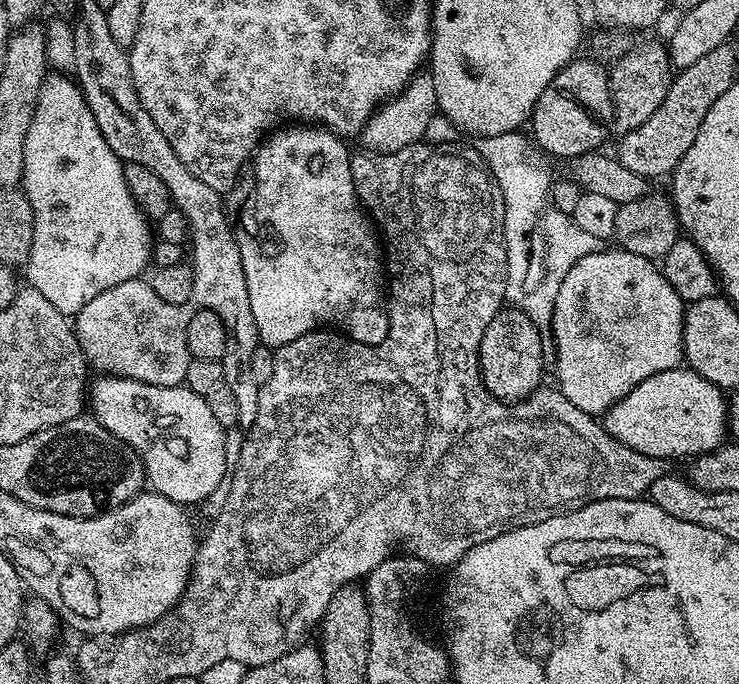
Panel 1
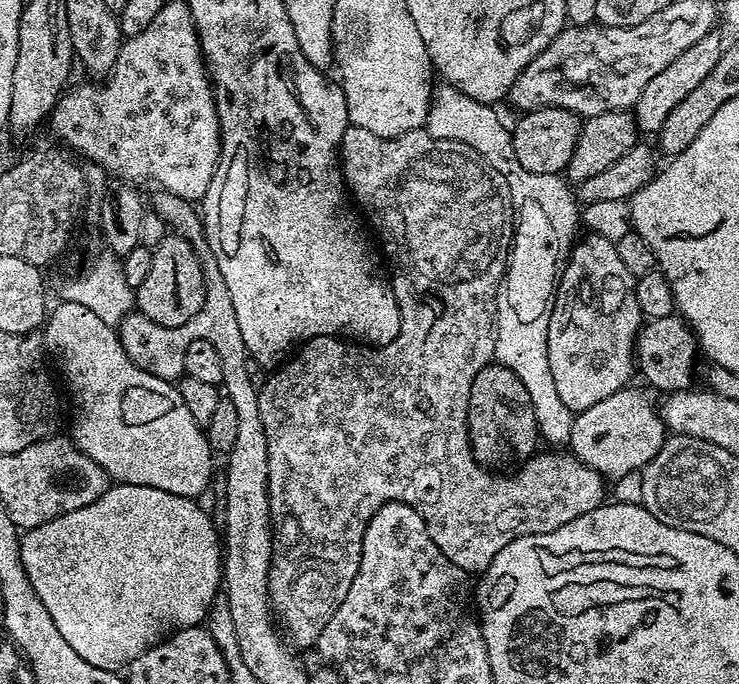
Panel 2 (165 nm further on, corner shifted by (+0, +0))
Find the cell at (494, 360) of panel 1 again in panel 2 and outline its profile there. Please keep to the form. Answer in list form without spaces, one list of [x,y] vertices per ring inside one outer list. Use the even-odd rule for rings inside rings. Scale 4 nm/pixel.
[[[491,362],[477,367],[476,376],[470,386],[470,402],[468,403],[468,441],[472,444],[472,455],[484,466],[496,466],[511,456],[527,458],[533,455],[532,443],[538,440],[536,415],[530,402],[530,394],[526,394],[526,386],[522,386],[519,378],[508,367],[499,362]]]

